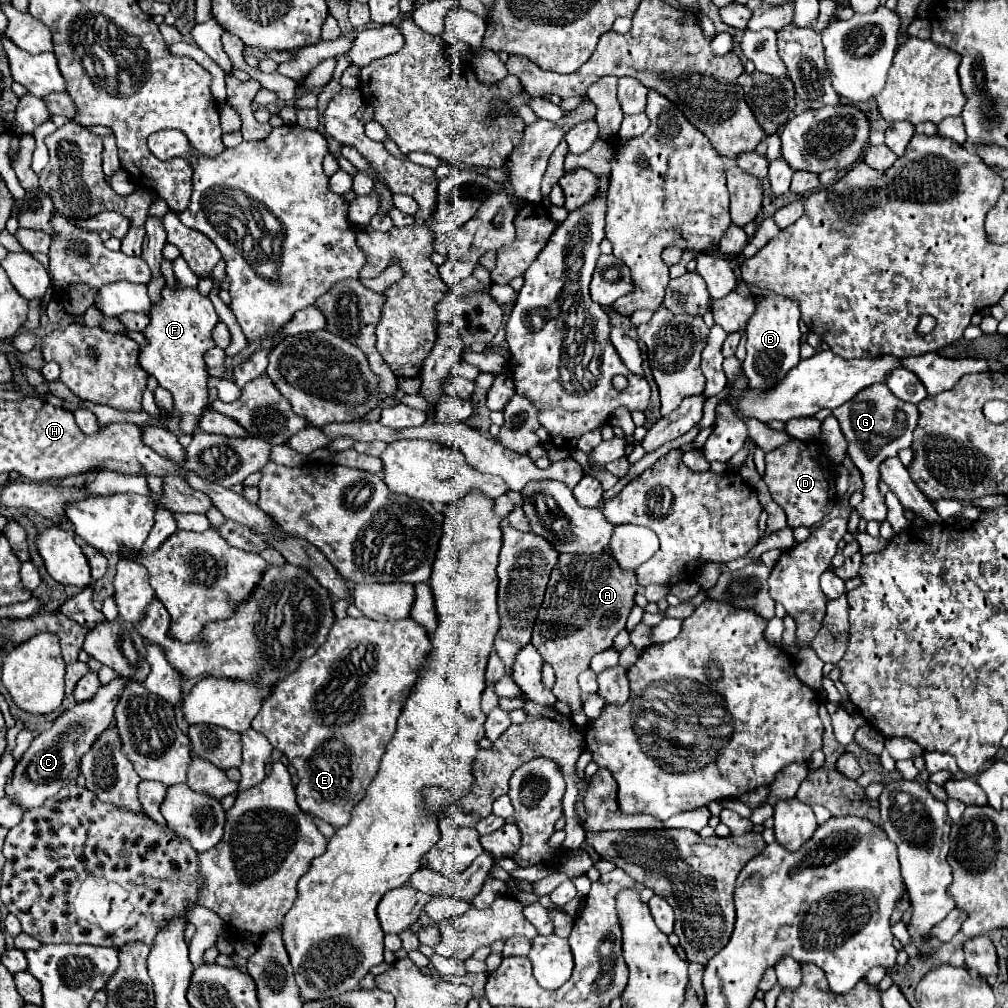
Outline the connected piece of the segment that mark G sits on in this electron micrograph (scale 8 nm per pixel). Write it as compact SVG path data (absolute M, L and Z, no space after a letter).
M874 383L856 393L850 401L844 405L838 405L838 409L832 409L832 415L838 419L840 429L848 441L848 457L858 467L862 481L864 481L864 499L856 507L858 515L866 521L886 521L888 507L884 503L884 495L878 491L878 477L880 477L880 465L888 457L898 455L900 449L906 449L912 445L912 431L918 423L918 409L890 393L884 383Z

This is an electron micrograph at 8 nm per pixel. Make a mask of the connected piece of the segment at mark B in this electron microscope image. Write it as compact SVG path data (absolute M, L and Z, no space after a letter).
M752 293L756 311L746 323L746 359L742 363L750 387L770 387L800 361L800 307L796 301L776 293Z

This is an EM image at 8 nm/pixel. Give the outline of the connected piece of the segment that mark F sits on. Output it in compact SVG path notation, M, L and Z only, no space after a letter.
M166 285L160 293L160 301L154 301L148 317L150 323L142 331L146 345L140 349L138 361L148 375L152 375L160 387L174 395L174 409L182 415L180 427L184 433L194 433L198 429L198 417L208 407L208 375L206 363L202 361L206 349L214 347L212 329L220 321L212 301L190 287L170 287Z

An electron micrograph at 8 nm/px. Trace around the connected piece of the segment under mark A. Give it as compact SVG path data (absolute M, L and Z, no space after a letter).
M560 553L558 563L550 573L546 595L534 623L532 645L538 649L544 661L548 661L556 673L552 693L556 699L566 701L570 709L582 709L578 675L588 669L590 659L610 649L614 637L626 627L626 619L634 605L634 593L638 591L634 571L618 567L612 555L576 555Z

